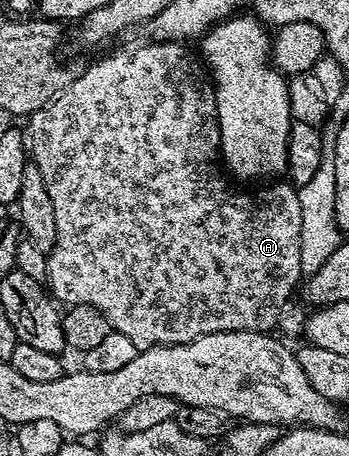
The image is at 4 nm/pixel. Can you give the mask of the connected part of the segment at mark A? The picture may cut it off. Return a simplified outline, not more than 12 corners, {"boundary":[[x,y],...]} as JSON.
{"boundary":[[198,52],[28,116],[48,286],[139,349],[272,332],[298,188],[236,191]]}

